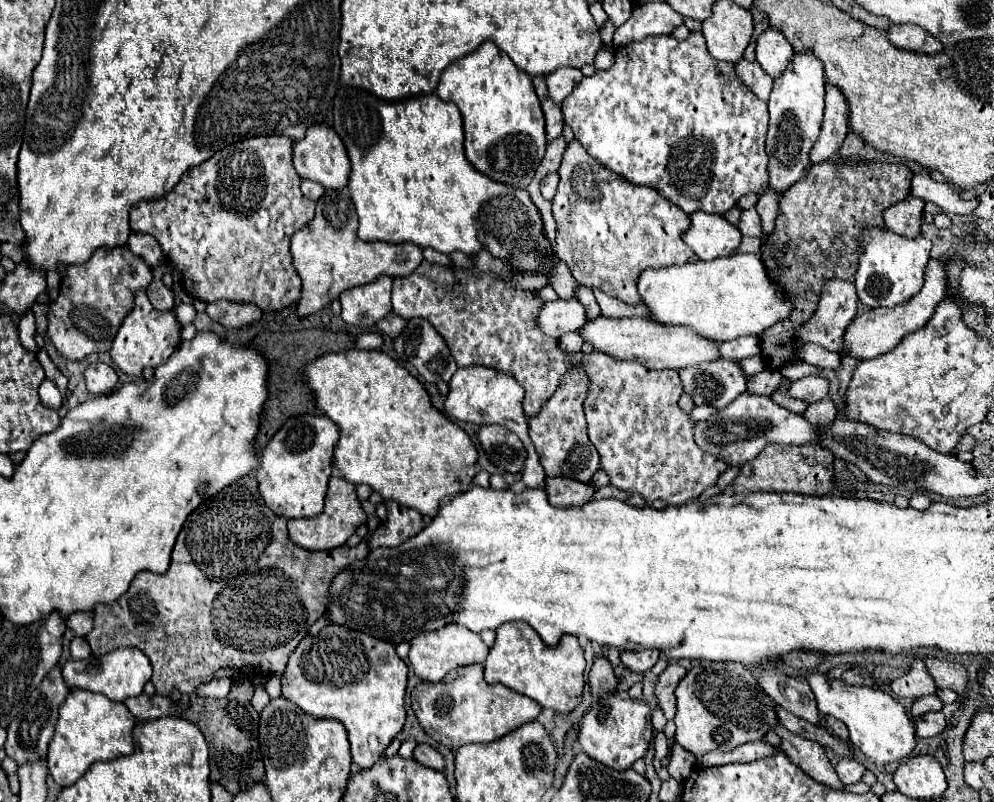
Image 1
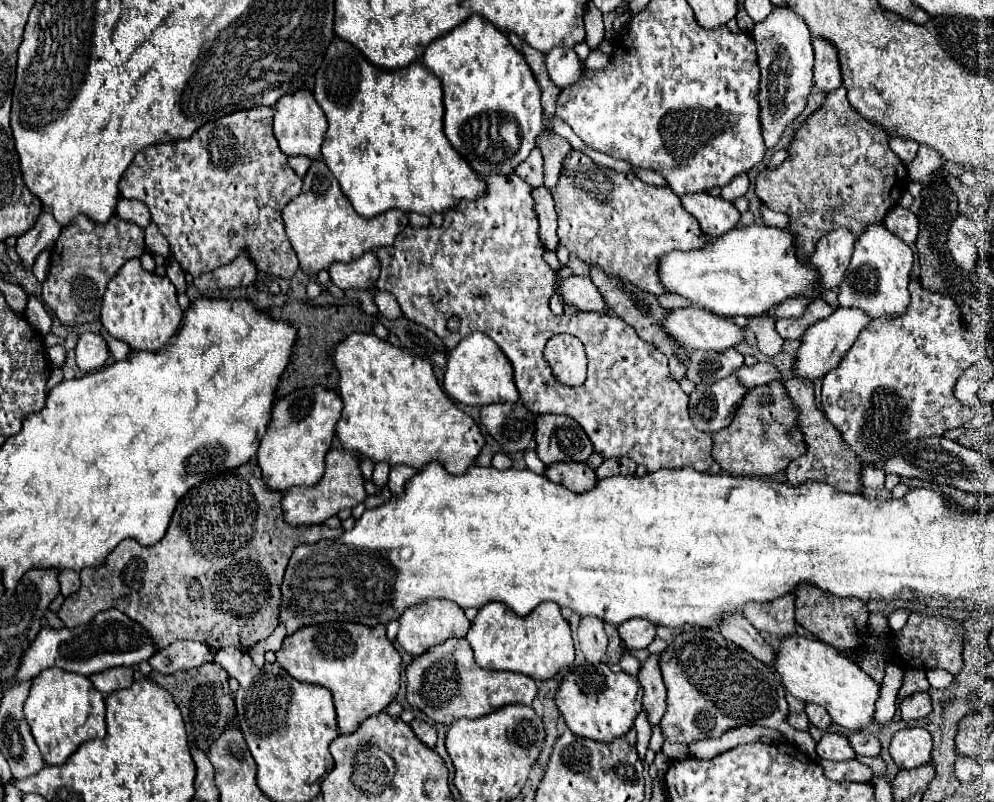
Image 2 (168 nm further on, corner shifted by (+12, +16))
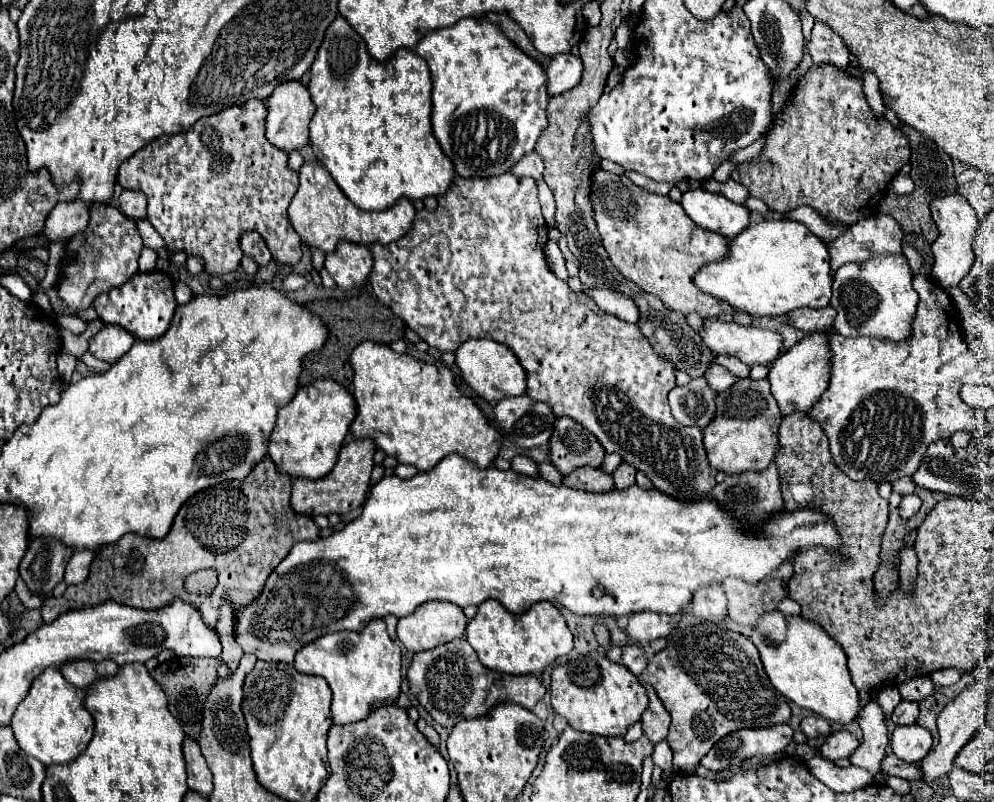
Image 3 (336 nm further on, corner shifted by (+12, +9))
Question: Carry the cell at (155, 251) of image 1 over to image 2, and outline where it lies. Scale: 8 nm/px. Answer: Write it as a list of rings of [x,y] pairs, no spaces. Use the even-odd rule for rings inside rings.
[[[118,200],[118,206],[116,206],[116,214],[126,220],[126,222],[134,222],[138,224],[140,228],[146,228],[150,224],[150,214],[148,214],[148,208],[138,202],[138,200]]]

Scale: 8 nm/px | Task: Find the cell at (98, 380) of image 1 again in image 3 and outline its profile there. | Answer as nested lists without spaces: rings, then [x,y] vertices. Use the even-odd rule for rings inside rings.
[[[106,325],[102,331],[98,331],[88,341],[88,349],[96,359],[114,363],[118,357],[122,357],[134,343],[134,335],[130,335],[122,327]]]

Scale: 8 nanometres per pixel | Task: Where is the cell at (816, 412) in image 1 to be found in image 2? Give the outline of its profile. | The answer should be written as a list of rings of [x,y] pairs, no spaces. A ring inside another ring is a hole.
[[[782,382],[750,388],[750,396],[738,408],[734,424],[714,434],[712,456],[726,474],[734,476],[776,476],[788,468],[788,464],[806,454],[806,442],[798,424],[796,404],[788,396]]]

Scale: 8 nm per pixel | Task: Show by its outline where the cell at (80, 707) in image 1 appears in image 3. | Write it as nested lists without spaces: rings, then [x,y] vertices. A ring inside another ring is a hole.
[[[44,669],[32,681],[28,695],[20,701],[10,721],[14,737],[18,739],[22,751],[30,757],[36,757],[46,767],[56,763],[68,763],[78,757],[86,749],[94,733],[92,717],[88,711],[84,711],[82,697],[84,691],[68,683],[58,669]]]

